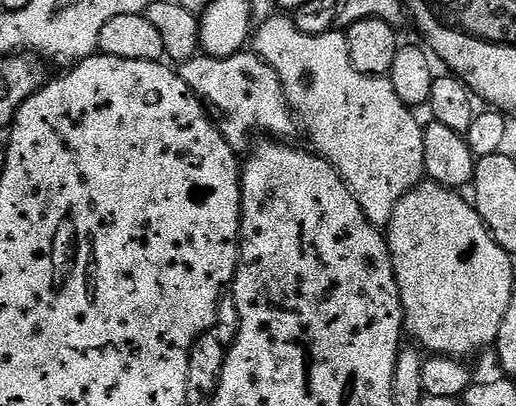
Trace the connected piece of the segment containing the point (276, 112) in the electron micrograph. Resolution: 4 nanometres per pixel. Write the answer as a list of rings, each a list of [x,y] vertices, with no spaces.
[[[200,52],[192,60],[181,63],[177,71],[193,94],[197,94],[203,103],[214,105],[226,117],[220,122],[220,129],[227,144],[236,152],[247,149],[246,141],[257,130],[262,136],[274,140],[289,139],[294,126],[296,130],[294,112],[284,96],[280,76],[253,52],[233,54],[227,58],[213,58],[211,54]]]

